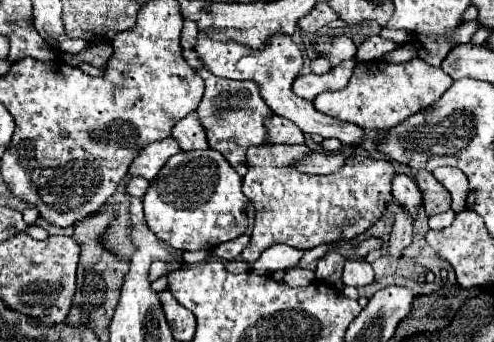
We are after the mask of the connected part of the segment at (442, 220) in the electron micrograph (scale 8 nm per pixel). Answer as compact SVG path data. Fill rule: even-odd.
M448 210L448 212L442 212L442 214L436 214L436 216L428 218L428 224L430 224L432 230L440 230L440 228L450 226L452 220L454 220L454 216L456 216L456 212L454 210Z

